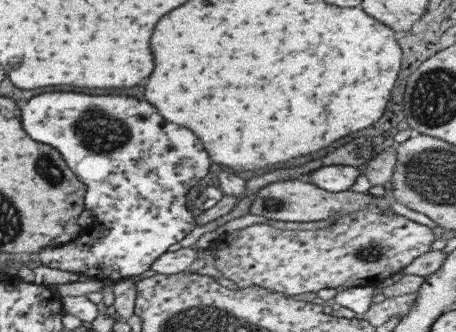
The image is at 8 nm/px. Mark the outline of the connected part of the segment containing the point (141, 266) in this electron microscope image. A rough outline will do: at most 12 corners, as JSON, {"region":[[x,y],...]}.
{"region":[[125,95],[20,104],[86,187],[87,232],[41,265],[118,282],[194,228],[211,162]]}

